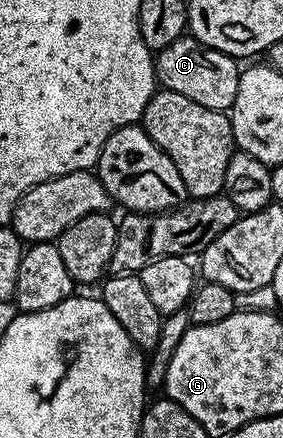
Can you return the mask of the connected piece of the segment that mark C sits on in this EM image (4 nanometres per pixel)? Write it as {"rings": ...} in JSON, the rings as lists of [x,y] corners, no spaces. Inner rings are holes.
{"rings":[[[182,37],[171,41],[162,51],[156,52],[155,66],[158,84],[171,93],[179,93],[195,105],[203,105],[207,109],[228,112],[235,101],[235,93],[239,93],[238,60],[227,53],[219,53],[219,49],[211,49],[198,39]]]}

